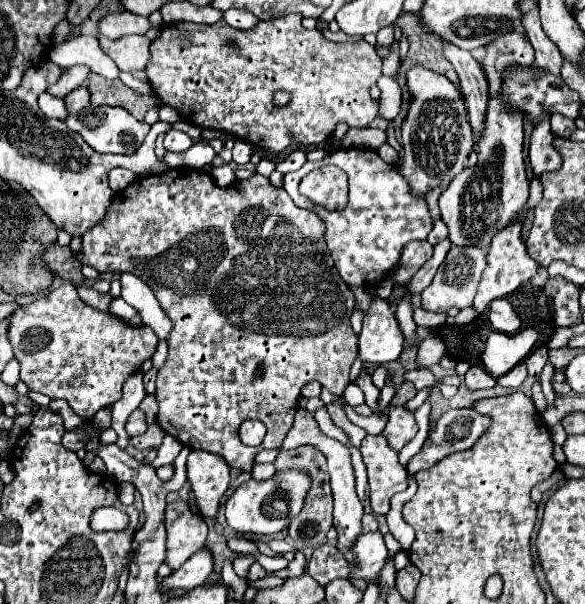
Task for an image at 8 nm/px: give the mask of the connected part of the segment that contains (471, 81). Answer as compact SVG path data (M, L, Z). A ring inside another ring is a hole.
M442 40L442 52L452 62L460 78L460 88L468 98L468 116L474 128L474 136L480 138L486 122L488 108L488 80L482 66L472 58L470 52L454 46L452 42Z

